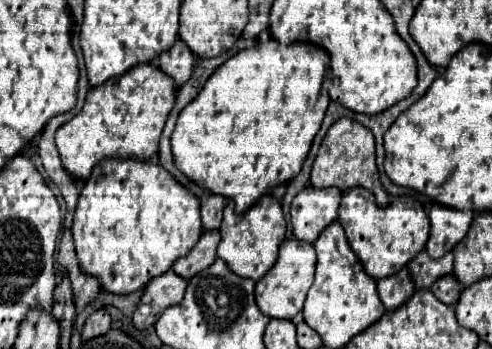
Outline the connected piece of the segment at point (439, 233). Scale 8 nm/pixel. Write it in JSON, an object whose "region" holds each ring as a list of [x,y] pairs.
{"region":[[[434,204],[430,208],[428,218],[432,224],[432,230],[426,242],[426,252],[432,258],[440,258],[466,236],[466,230],[470,228],[474,214],[470,210],[456,210],[442,204]]]}

